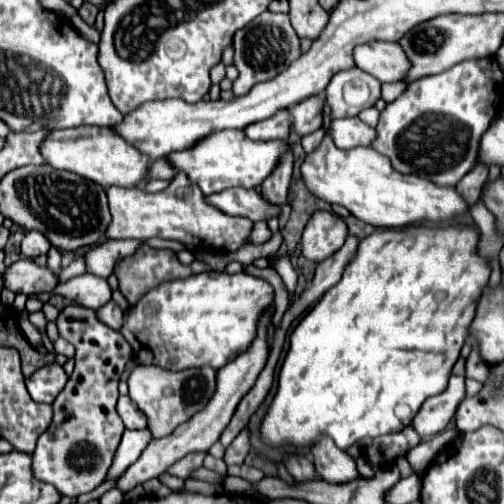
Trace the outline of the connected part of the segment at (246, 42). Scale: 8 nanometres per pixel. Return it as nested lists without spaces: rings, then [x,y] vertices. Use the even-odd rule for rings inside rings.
[[[271,11],[261,13],[247,27],[239,29],[235,33],[233,47],[235,47],[235,67],[239,71],[239,77],[233,83],[233,93],[237,97],[249,93],[253,85],[277,77],[283,69],[287,69],[301,55],[299,35],[291,27],[289,15],[287,13],[271,13]]]

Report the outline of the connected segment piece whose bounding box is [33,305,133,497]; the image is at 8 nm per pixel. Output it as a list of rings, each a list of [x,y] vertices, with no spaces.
[[[79,305],[65,307],[57,319],[57,327],[59,335],[75,345],[75,371],[53,401],[53,421],[39,437],[33,453],[33,473],[37,479],[55,485],[61,495],[79,497],[105,481],[125,431],[115,409],[119,397],[117,383],[127,361],[133,357],[133,349],[121,333],[103,325],[95,311]]]

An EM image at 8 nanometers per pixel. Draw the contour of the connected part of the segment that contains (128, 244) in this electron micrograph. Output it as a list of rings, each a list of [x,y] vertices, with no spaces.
[[[107,239],[103,241],[101,245],[93,247],[87,255],[85,255],[85,267],[87,267],[87,273],[91,275],[97,275],[97,277],[107,277],[115,265],[117,259],[121,259],[123,255],[131,255],[141,243],[137,241],[113,241],[113,239]]]

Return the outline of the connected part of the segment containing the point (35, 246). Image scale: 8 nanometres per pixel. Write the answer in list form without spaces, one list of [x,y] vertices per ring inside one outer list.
[[[27,231],[25,237],[23,237],[23,243],[21,243],[21,253],[27,257],[27,259],[35,259],[39,255],[45,255],[49,251],[49,241],[37,233],[37,231]]]

